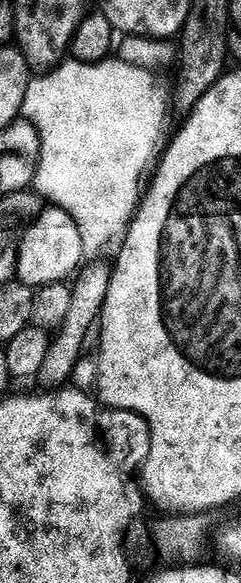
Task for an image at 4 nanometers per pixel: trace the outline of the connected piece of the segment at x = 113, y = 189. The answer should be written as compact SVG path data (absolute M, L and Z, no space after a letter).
M72 58L66 59L56 68L38 75L38 78L30 79L29 89L25 95L25 101L21 107L24 119L34 125L41 139L41 161L37 167L37 173L32 182L38 196L48 198L58 208L62 208L74 222L77 229L81 231L82 237L93 240L113 240L122 235L128 229L131 221L137 215L137 209L143 199L143 185L146 183L145 171L152 169L158 161L159 153L162 151L165 140L165 123L169 120L169 104L171 108L171 88L160 80L161 76L156 71L141 69L139 66L129 65L118 58L108 58L100 64L85 64Z

